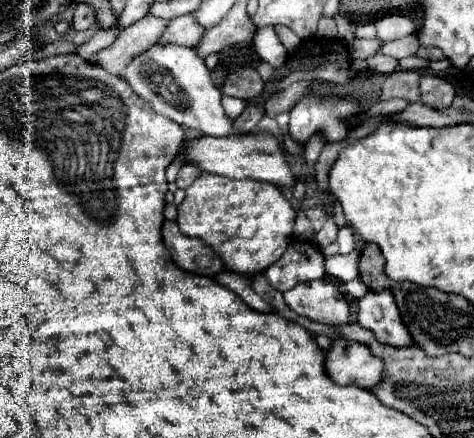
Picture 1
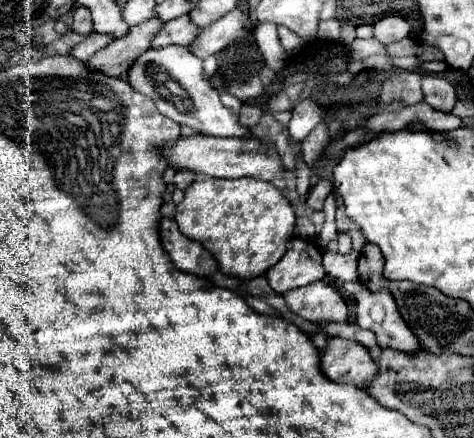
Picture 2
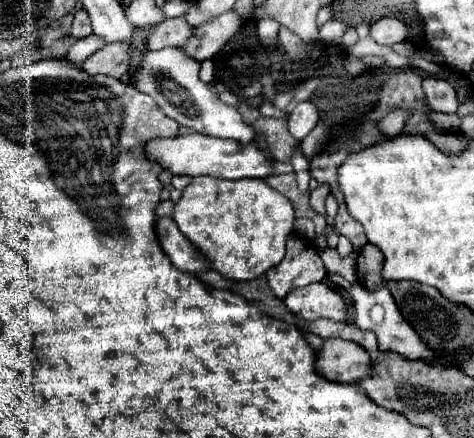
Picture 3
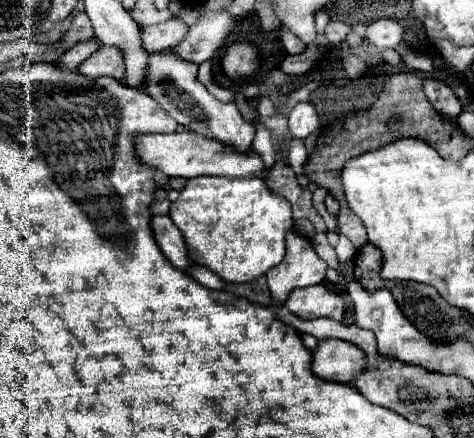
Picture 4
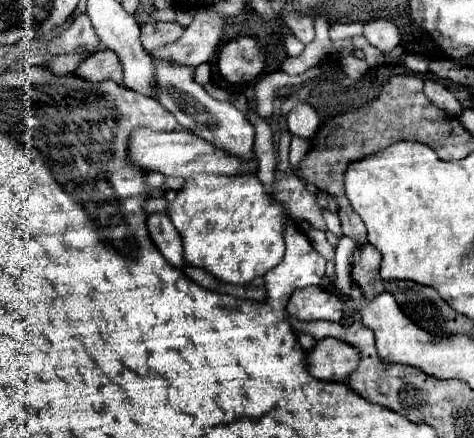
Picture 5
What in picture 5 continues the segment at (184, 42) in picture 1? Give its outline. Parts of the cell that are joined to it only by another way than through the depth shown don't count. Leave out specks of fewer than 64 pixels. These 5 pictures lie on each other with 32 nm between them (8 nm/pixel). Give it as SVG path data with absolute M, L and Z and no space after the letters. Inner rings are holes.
M154 22L154 24L144 24L142 26L142 44L148 52L160 48L160 46L168 46L180 40L180 36L184 34L184 26L180 26L178 22Z

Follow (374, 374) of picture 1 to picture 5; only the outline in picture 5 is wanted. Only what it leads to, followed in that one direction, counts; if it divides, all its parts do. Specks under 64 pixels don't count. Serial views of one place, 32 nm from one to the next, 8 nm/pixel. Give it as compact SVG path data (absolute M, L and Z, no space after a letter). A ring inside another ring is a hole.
M336 338L318 340L308 352L308 370L318 380L346 382L350 374L360 366L360 352Z

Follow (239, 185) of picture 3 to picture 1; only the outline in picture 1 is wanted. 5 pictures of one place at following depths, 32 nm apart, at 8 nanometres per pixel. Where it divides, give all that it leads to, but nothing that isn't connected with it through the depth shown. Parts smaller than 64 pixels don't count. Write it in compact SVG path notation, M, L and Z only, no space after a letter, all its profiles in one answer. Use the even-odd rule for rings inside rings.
M202 172L188 188L186 198L178 206L178 226L180 232L186 236L202 238L212 250L224 260L226 268L232 272L244 272L254 274L260 270L266 270L270 264L280 260L280 256L286 252L294 228L296 212L292 204L286 200L282 190L270 182L258 182L258 180L232 180L226 176Z

